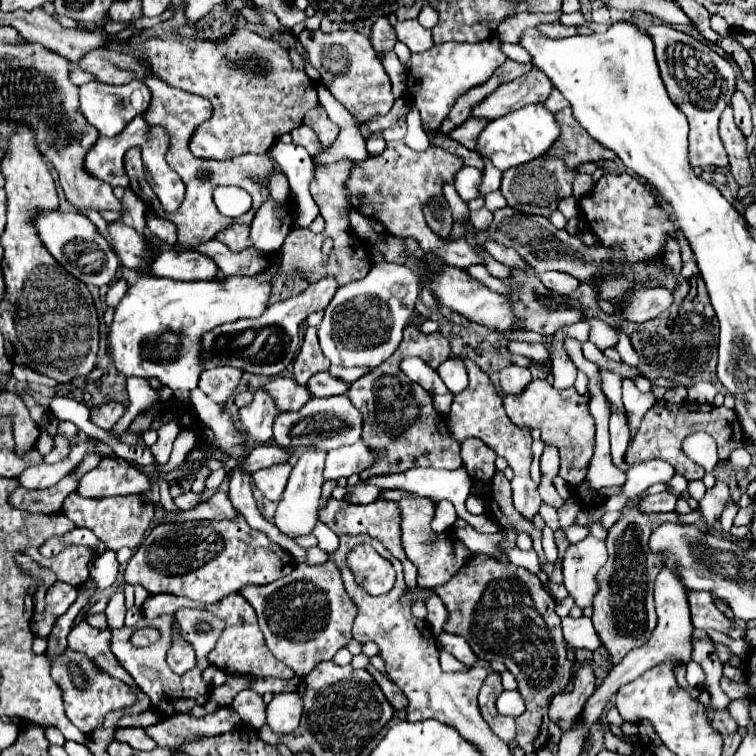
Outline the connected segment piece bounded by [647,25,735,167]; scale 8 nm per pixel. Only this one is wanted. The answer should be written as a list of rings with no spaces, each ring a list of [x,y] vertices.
[[[651,25],[647,27],[647,33],[655,43],[655,55],[667,93],[689,119],[691,167],[727,167],[729,159],[719,139],[719,117],[731,103],[731,95],[735,89],[735,71],[731,63],[711,51],[705,43],[669,25]]]

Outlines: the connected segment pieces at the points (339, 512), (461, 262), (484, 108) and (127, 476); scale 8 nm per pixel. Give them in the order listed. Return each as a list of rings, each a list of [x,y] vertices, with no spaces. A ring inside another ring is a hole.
[[[329,499],[329,503],[325,505],[325,509],[319,513],[319,519],[331,527],[333,533],[337,535],[357,535],[357,533],[369,533],[373,537],[377,537],[401,563],[405,569],[405,583],[407,585],[415,585],[417,581],[417,567],[407,559],[407,555],[403,553],[401,541],[399,541],[399,507],[393,501],[387,499],[377,499],[369,505],[355,505],[349,503],[345,499]]]
[[[403,141],[387,143],[381,155],[369,155],[361,163],[353,163],[351,175],[345,183],[351,207],[365,217],[379,221],[395,237],[415,237],[423,253],[435,253],[443,263],[467,269],[473,263],[481,263],[465,239],[447,241],[431,231],[423,217],[423,205],[437,195],[443,195],[443,185],[455,183],[455,173],[463,167],[463,159],[451,155],[445,149],[429,147],[419,153],[407,147]]]
[[[531,69],[523,77],[499,85],[499,89],[495,89],[487,101],[481,101],[475,105],[475,109],[471,109],[471,117],[493,121],[507,113],[513,113],[515,109],[521,109],[523,105],[545,101],[551,89],[553,85],[547,75],[543,75],[539,69]]]
[[[103,457],[95,469],[83,475],[77,487],[83,497],[129,495],[143,493],[147,489],[151,489],[149,479],[119,457]]]

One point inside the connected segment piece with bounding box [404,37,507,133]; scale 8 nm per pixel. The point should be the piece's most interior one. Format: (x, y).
(436, 78)

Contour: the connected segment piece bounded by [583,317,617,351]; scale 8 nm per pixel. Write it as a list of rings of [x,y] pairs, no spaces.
[[[583,317],[585,323],[589,323],[591,327],[591,335],[589,341],[595,343],[601,351],[607,347],[613,347],[617,343],[617,333],[613,327],[609,327],[605,321],[601,321],[599,317]]]

